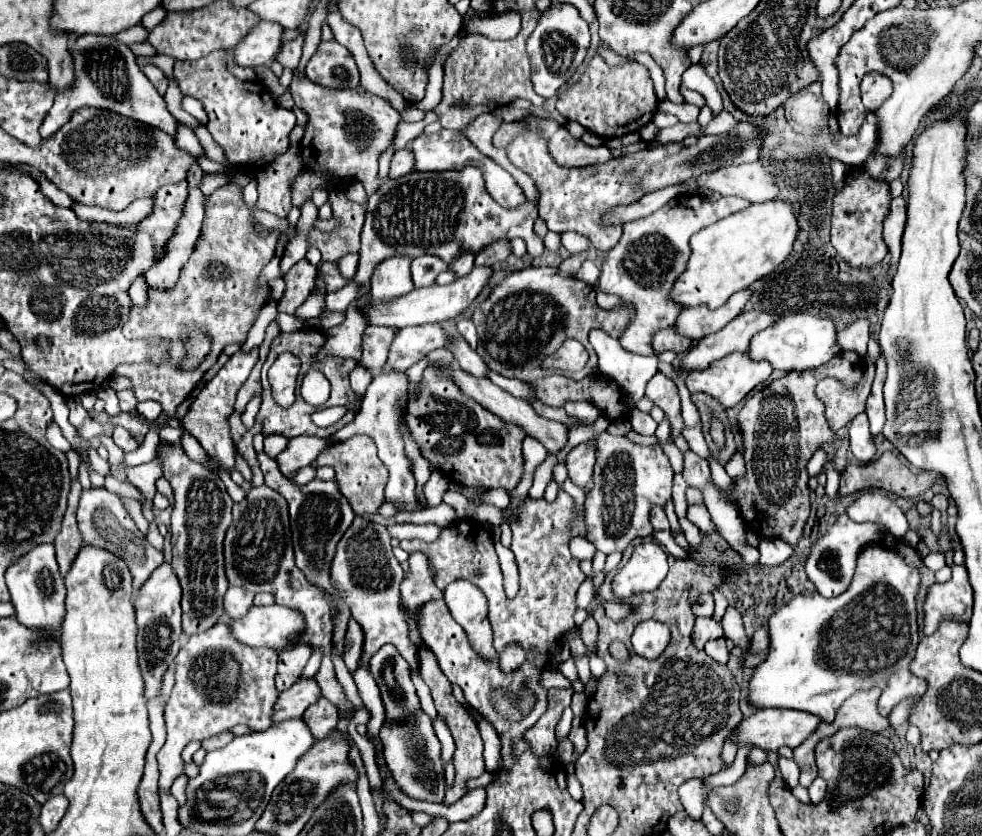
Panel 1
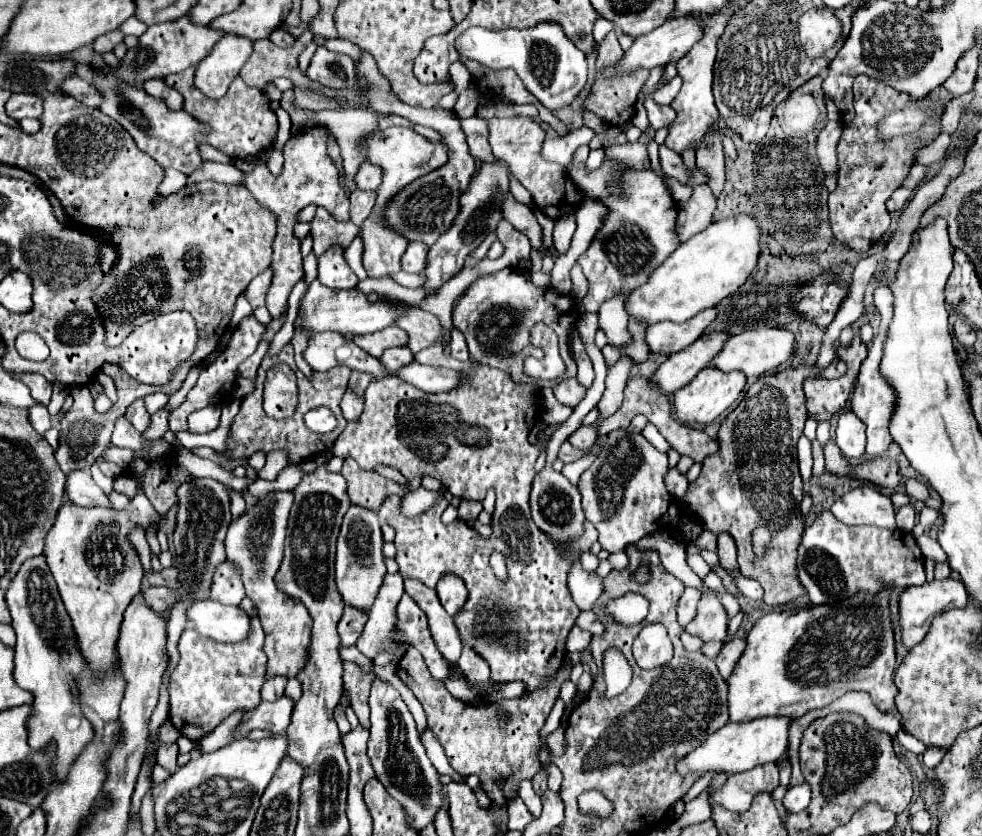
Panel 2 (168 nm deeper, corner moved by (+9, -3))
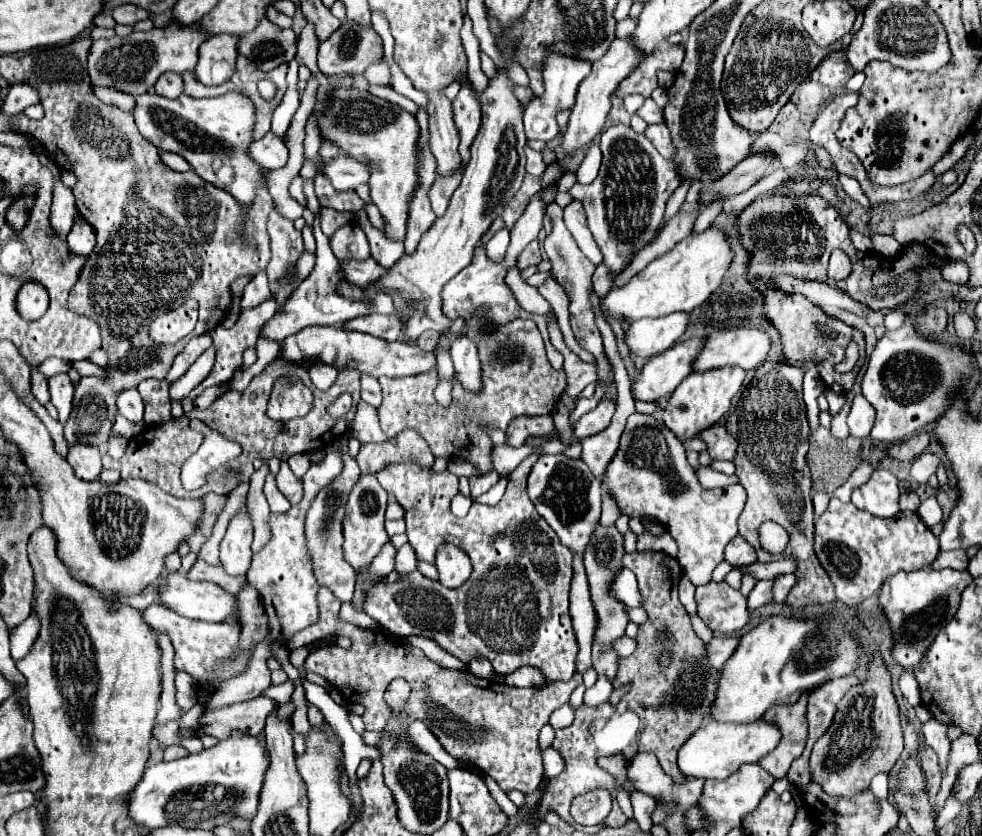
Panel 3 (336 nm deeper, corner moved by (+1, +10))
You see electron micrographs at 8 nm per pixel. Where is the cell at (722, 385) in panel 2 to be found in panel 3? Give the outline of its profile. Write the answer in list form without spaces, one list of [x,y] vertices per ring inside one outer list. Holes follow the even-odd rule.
[[[719,367],[703,373],[689,373],[683,383],[673,391],[669,405],[663,411],[663,423],[679,437],[697,437],[703,429],[715,425],[731,407],[733,395],[739,391],[745,379],[741,367]]]

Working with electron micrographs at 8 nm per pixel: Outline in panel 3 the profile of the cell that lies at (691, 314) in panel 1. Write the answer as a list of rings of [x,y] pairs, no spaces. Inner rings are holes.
[[[673,313],[657,319],[639,319],[631,323],[625,335],[625,343],[629,345],[633,355],[649,359],[673,347],[677,339],[685,333],[687,325],[689,313]]]

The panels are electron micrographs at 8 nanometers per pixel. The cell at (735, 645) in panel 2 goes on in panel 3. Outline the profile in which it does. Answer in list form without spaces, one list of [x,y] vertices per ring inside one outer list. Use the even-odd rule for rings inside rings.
[[[715,637],[711,643],[707,643],[707,657],[709,657],[709,663],[715,667],[715,669],[721,669],[723,663],[733,655],[735,647],[739,645],[739,637]]]

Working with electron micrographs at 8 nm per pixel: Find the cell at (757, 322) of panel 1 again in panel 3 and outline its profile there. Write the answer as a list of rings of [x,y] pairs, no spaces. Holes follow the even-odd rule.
[[[687,339],[649,359],[641,369],[637,383],[633,385],[633,397],[639,401],[657,401],[671,395],[691,373],[693,355],[697,355],[703,345],[705,339]]]

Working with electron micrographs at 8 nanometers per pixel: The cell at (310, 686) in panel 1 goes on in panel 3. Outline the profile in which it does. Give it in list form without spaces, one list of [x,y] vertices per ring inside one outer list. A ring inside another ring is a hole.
[[[257,697],[257,699],[245,701],[245,703],[235,703],[235,705],[217,709],[217,711],[205,711],[199,719],[195,733],[183,731],[183,729],[179,729],[179,733],[183,737],[207,733],[217,739],[227,739],[233,729],[239,729],[249,735],[259,735],[259,733],[263,733],[265,721],[273,709],[275,709],[273,699]]]

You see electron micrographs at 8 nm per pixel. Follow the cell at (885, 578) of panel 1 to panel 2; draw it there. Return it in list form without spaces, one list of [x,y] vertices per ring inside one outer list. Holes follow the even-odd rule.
[[[885,588],[877,596],[859,594],[837,604],[785,612],[777,610],[759,618],[747,634],[745,652],[727,680],[729,722],[749,722],[763,716],[785,716],[793,720],[813,708],[829,706],[835,698],[843,696],[849,690],[865,690],[867,694],[871,694],[879,710],[889,712],[895,704],[893,698],[897,694],[897,688],[893,684],[895,640],[891,628],[889,594],[891,588]]]

